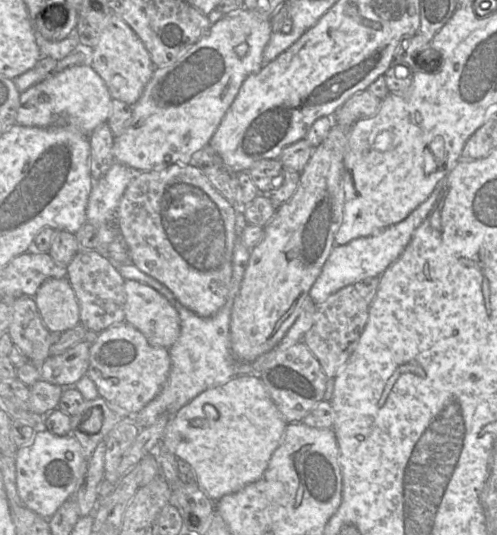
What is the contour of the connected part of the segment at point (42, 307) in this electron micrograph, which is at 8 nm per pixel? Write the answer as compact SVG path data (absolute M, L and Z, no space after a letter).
M67 278L47 279L33 298L52 334L61 334L80 324L79 305Z

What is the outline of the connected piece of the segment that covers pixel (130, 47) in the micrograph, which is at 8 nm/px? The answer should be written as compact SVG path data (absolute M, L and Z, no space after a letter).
M113 15L102 30L98 44L93 47L89 65L103 79L113 100L121 100L131 106L142 95L156 68L143 42L118 15Z

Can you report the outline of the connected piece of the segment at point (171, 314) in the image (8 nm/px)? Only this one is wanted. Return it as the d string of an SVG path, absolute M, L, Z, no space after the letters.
M125 280L125 295L125 322L140 331L150 345L170 349L180 335L176 309L155 289L135 280Z

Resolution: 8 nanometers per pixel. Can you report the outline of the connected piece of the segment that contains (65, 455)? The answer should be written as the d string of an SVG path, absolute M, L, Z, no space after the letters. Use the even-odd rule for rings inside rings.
M47 430L35 432L32 442L19 447L14 457L16 489L21 502L49 519L71 497L82 477L84 462L80 443L72 435L57 436Z

